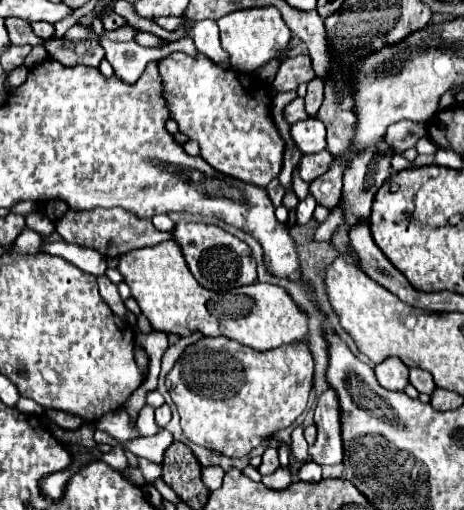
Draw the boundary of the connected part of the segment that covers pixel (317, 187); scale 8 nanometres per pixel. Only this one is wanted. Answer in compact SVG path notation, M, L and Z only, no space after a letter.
M334 158L332 168L318 180L310 184L310 192L314 194L316 202L320 206L326 206L328 210L334 210L340 204L340 192L342 192L342 172L344 172L344 162Z

